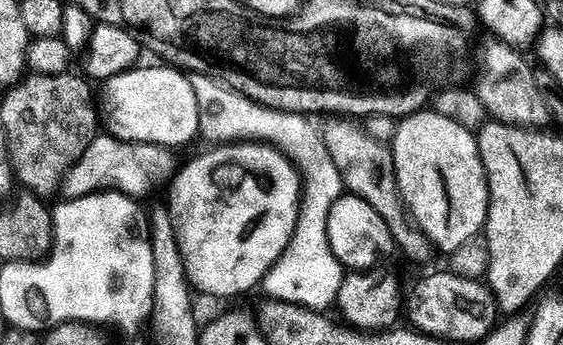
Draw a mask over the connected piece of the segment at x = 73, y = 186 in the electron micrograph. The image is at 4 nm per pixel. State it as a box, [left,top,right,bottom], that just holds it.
[62,133,177,197]

